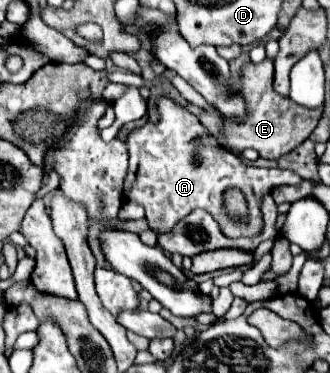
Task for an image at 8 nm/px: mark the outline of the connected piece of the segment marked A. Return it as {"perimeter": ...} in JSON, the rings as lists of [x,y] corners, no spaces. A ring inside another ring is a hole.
{"perimeter":[[[163,96],[157,102],[157,108],[159,108],[159,122],[157,124],[147,122],[143,128],[133,130],[129,134],[129,138],[127,138],[129,172],[127,172],[125,182],[123,182],[123,194],[125,194],[125,200],[135,200],[137,204],[141,204],[145,208],[145,214],[147,214],[145,218],[149,222],[149,226],[153,230],[157,230],[159,234],[169,232],[175,226],[175,222],[185,218],[195,208],[203,208],[203,210],[211,212],[215,216],[215,220],[223,228],[239,228],[239,232],[259,232],[259,228],[261,228],[261,210],[259,210],[261,196],[265,192],[273,190],[273,188],[301,182],[299,174],[295,174],[293,170],[255,168],[255,166],[243,164],[243,160],[237,154],[233,154],[233,152],[225,150],[223,146],[219,146],[215,136],[211,136],[207,132],[207,128],[185,106],[177,104],[169,96]],[[229,188],[237,188],[237,190],[243,192],[243,196],[247,200],[247,208],[249,208],[247,222],[233,222],[233,218],[223,208],[223,194]]]}

